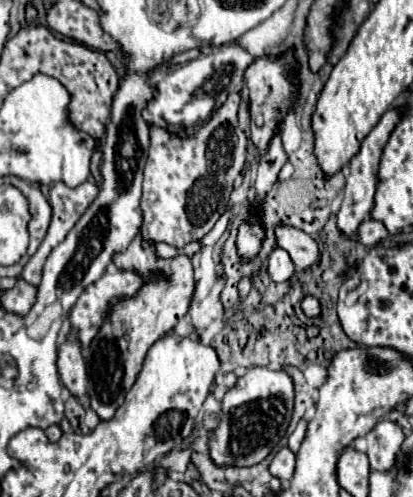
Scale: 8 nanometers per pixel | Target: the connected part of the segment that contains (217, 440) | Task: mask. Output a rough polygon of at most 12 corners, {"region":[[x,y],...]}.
{"region":[[251,367],[209,433],[217,467],[253,467],[293,415],[285,371]]}

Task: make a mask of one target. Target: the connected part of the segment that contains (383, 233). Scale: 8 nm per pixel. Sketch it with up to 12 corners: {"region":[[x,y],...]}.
{"region":[[365,219],[355,239],[375,247],[387,237],[383,223]]}

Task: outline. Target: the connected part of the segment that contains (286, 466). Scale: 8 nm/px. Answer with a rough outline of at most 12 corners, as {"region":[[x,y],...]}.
{"region":[[289,447],[273,457],[269,471],[289,481],[295,469],[295,455]]}

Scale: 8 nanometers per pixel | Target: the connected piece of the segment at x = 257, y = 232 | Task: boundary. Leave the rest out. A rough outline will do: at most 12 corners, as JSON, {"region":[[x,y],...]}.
{"region":[[259,225],[239,227],[237,249],[243,259],[255,257],[263,243]]}

